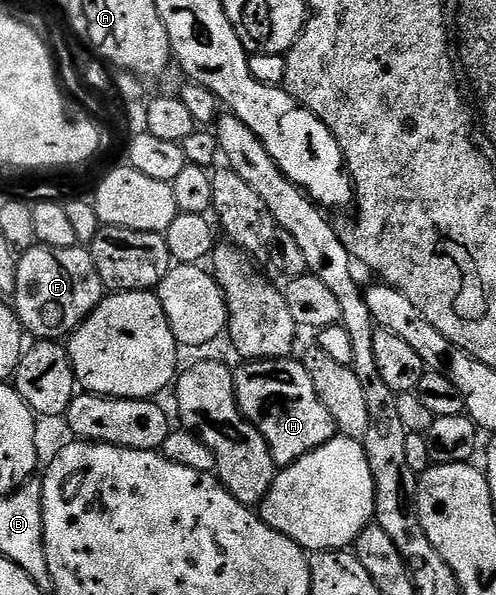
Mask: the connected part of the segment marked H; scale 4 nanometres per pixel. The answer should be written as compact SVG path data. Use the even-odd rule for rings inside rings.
M290 356L249 360L241 371L236 371L233 379L239 408L263 436L277 468L295 464L295 460L318 450L337 434L337 425L331 420L331 412L323 408L315 384L311 384L311 376L307 376L304 361L295 359Z

